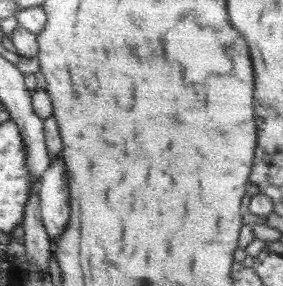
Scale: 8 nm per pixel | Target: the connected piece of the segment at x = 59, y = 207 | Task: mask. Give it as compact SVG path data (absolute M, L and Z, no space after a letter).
M62 157L54 159L41 176L39 189L41 219L52 243L59 241L70 218L68 178Z

